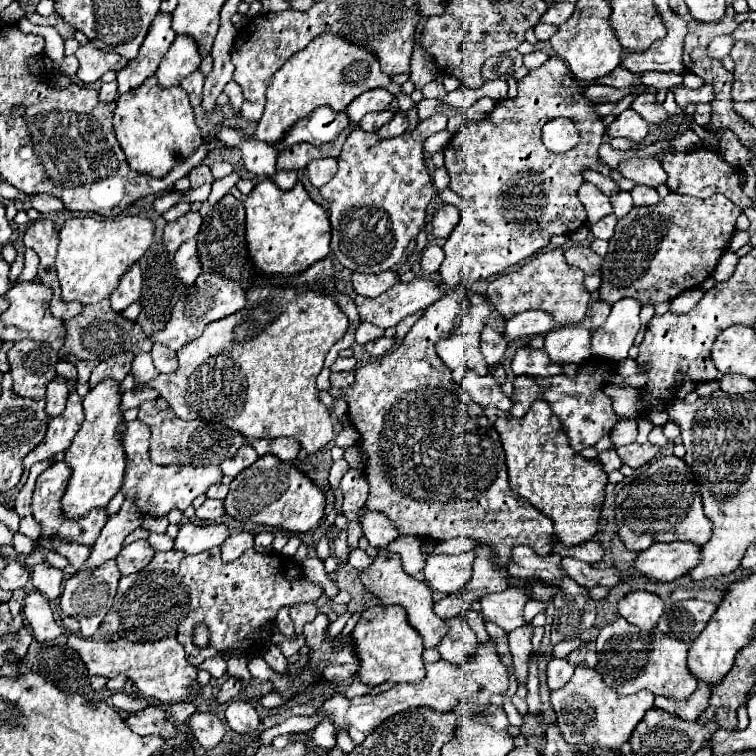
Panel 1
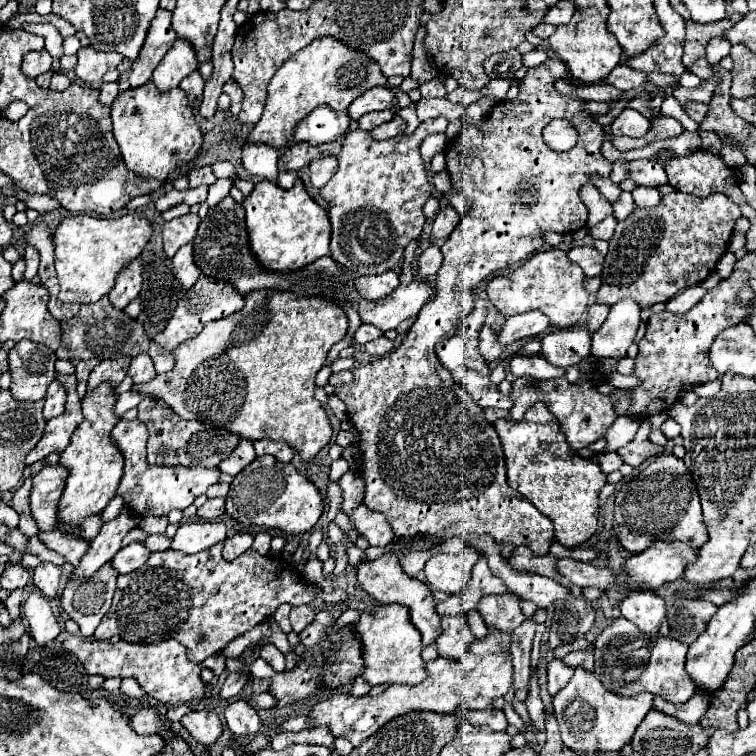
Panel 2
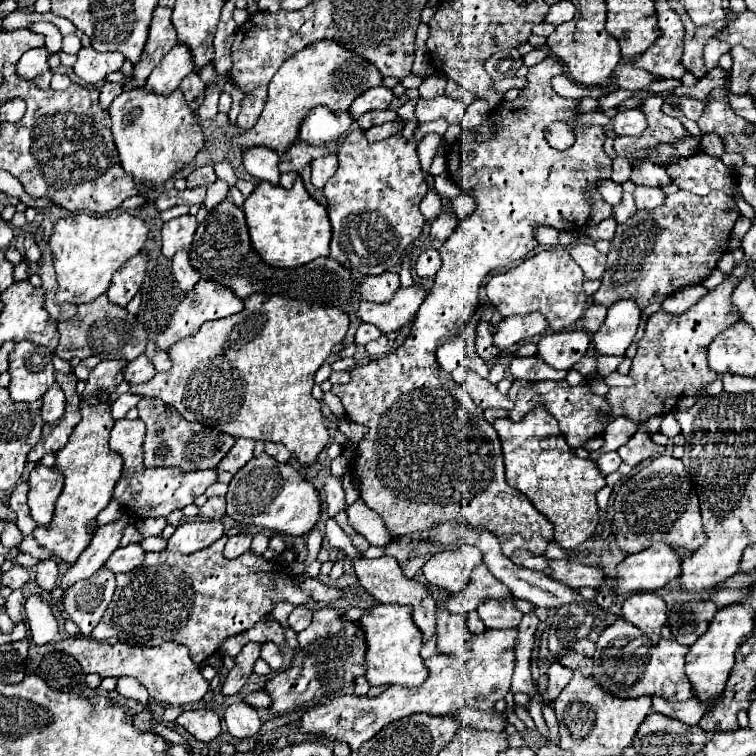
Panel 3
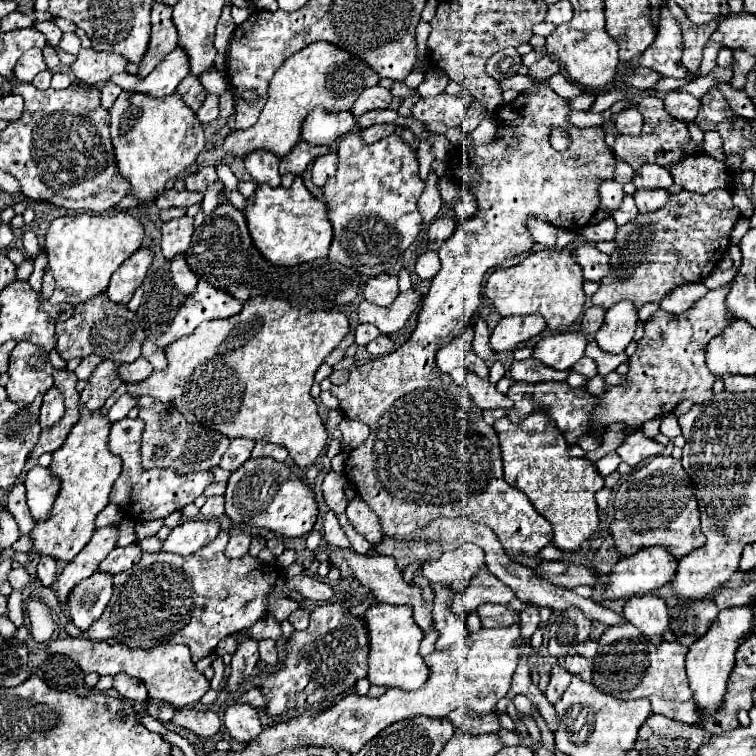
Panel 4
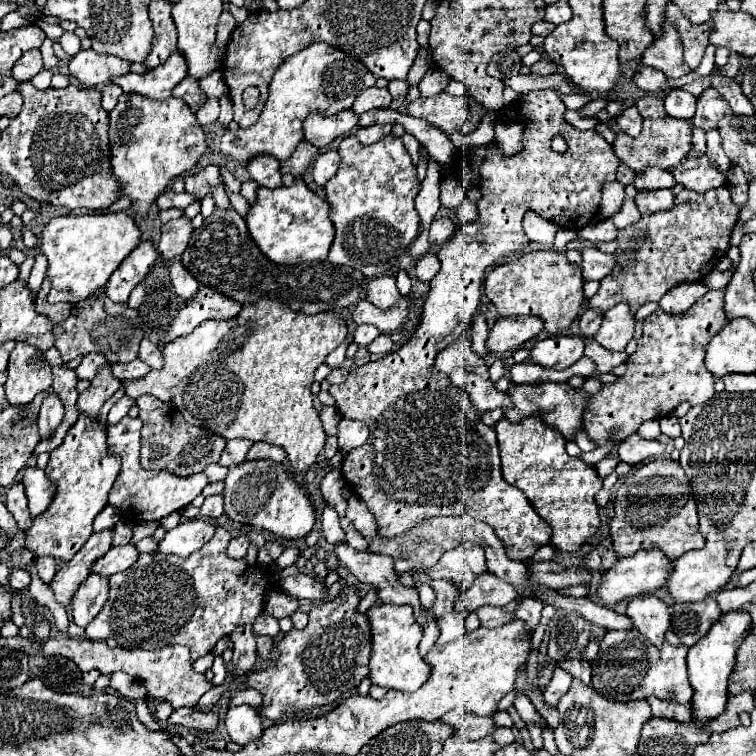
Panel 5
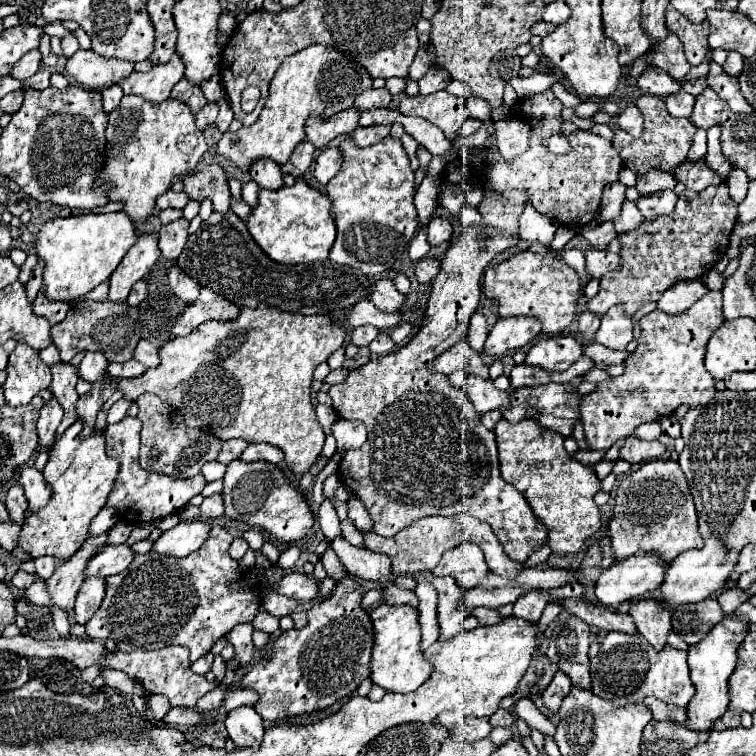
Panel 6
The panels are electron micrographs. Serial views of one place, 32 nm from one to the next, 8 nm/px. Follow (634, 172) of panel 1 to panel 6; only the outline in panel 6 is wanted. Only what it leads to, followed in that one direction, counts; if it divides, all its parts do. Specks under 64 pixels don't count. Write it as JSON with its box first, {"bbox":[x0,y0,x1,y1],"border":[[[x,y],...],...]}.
{"bbox":[636,170,676,196],"border":[[[650,170],[648,174],[640,176],[638,182],[636,182],[636,190],[642,196],[656,194],[660,190],[668,190],[668,188],[674,188],[674,186],[676,186],[676,178],[668,172],[662,172],[662,170]]]}

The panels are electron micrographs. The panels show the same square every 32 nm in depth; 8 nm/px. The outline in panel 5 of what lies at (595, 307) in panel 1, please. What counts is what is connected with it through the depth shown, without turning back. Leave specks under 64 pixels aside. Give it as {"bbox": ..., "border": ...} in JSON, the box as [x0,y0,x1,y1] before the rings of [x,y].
{"bbox":[578,310,602,340],"border":[[[584,310],[582,312],[582,316],[578,318],[578,328],[580,328],[580,336],[584,338],[584,340],[592,340],[594,338],[594,334],[596,334],[596,330],[600,328],[600,322],[602,322],[602,314],[600,312],[596,312],[596,310]]]}

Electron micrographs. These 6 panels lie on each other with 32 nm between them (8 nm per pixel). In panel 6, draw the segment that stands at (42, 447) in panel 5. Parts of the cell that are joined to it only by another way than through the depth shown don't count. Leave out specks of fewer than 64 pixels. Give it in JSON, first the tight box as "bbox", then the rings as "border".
{"bbox":[50,362,78,436],"border":[[[56,362],[50,364],[52,370],[52,384],[50,390],[52,394],[58,398],[60,406],[64,408],[64,418],[60,422],[60,428],[56,432],[56,436],[62,436],[62,432],[72,426],[76,422],[76,402],[78,402],[78,394],[74,390],[76,382],[78,382],[78,368],[72,366],[70,362]]]}

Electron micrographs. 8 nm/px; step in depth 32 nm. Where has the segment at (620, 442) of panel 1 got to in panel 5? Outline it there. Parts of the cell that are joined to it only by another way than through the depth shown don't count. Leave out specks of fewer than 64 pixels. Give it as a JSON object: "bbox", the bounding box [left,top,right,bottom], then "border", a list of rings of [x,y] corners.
{"bbox":[578,444,612,464],"border":[[[608,444],[608,446],[604,446],[604,448],[596,448],[596,450],[592,450],[592,452],[582,452],[578,458],[580,460],[584,460],[586,464],[596,464],[596,462],[600,462],[604,456],[608,456],[608,452],[610,452],[610,448],[612,448],[612,444]]]}

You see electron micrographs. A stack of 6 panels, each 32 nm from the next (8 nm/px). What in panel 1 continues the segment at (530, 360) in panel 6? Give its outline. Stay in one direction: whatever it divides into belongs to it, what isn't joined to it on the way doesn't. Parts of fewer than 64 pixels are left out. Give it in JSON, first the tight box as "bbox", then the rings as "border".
{"bbox":[544,324,590,366],"border":[[[582,324],[554,328],[544,336],[544,352],[560,366],[582,364],[590,356],[590,330]]]}

